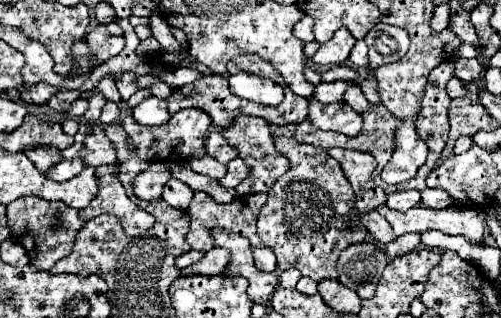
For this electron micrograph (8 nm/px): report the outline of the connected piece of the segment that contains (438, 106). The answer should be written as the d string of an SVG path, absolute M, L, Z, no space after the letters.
M446 61L446 63L440 63L440 67L436 67L432 73L430 73L430 79L428 79L428 85L426 85L426 93L424 93L424 99L422 99L422 111L416 119L416 131L420 135L420 139L428 145L430 153L428 153L428 159L426 163L418 169L416 177L402 183L400 187L406 187L406 189L416 189L416 191L424 191L426 189L426 177L428 173L434 169L434 165L438 163L440 155L442 155L442 149L446 145L446 139L448 139L448 107L450 107L450 97L448 97L448 91L446 91L446 85L448 81L454 77L454 61Z

